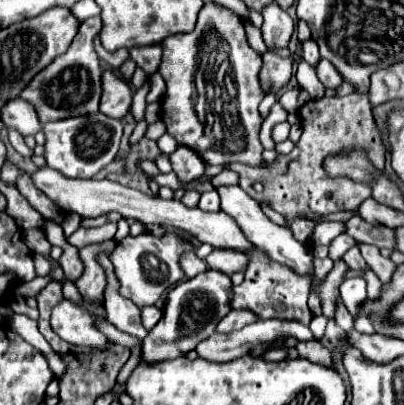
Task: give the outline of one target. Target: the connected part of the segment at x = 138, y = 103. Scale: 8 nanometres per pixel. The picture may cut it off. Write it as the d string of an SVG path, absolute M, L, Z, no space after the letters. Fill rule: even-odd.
M145 83L145 85L135 93L135 97L133 97L131 113L135 115L137 121L141 121L143 115L145 115L145 107L147 107L147 103L145 103L145 95L147 95L147 91L149 91L149 83Z

